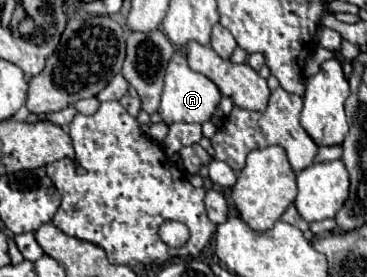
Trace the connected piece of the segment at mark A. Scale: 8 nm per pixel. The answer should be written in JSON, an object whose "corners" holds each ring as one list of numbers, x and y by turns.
{"corners":[[174,53,172,61,166,67,164,91,162,91,162,101,160,101,160,109,158,109,162,121,166,121,168,125,176,123,176,121,204,123,216,113,220,99,222,99,220,89,206,75,192,71,182,53]]}

